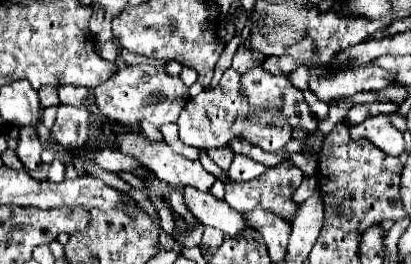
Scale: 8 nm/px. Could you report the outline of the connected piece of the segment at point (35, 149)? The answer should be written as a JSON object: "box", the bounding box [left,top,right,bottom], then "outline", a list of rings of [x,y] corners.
{"box":[17,128,41,170],"outline":[[[21,128],[19,132],[19,146],[17,146],[17,156],[29,170],[39,170],[41,168],[41,144],[35,134],[35,130],[25,130]]]}

